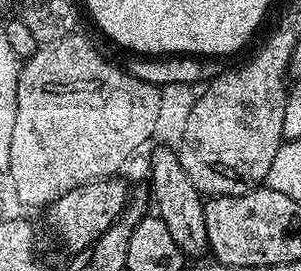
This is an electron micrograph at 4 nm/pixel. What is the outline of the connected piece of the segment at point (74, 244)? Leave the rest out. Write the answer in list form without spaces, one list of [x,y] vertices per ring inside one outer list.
[[[120,179],[89,180],[87,184],[58,197],[47,209],[48,220],[56,236],[68,247],[69,253],[91,249],[98,237],[106,234],[106,230],[110,230],[110,226],[114,226],[114,222],[123,214],[130,199],[130,187]]]

